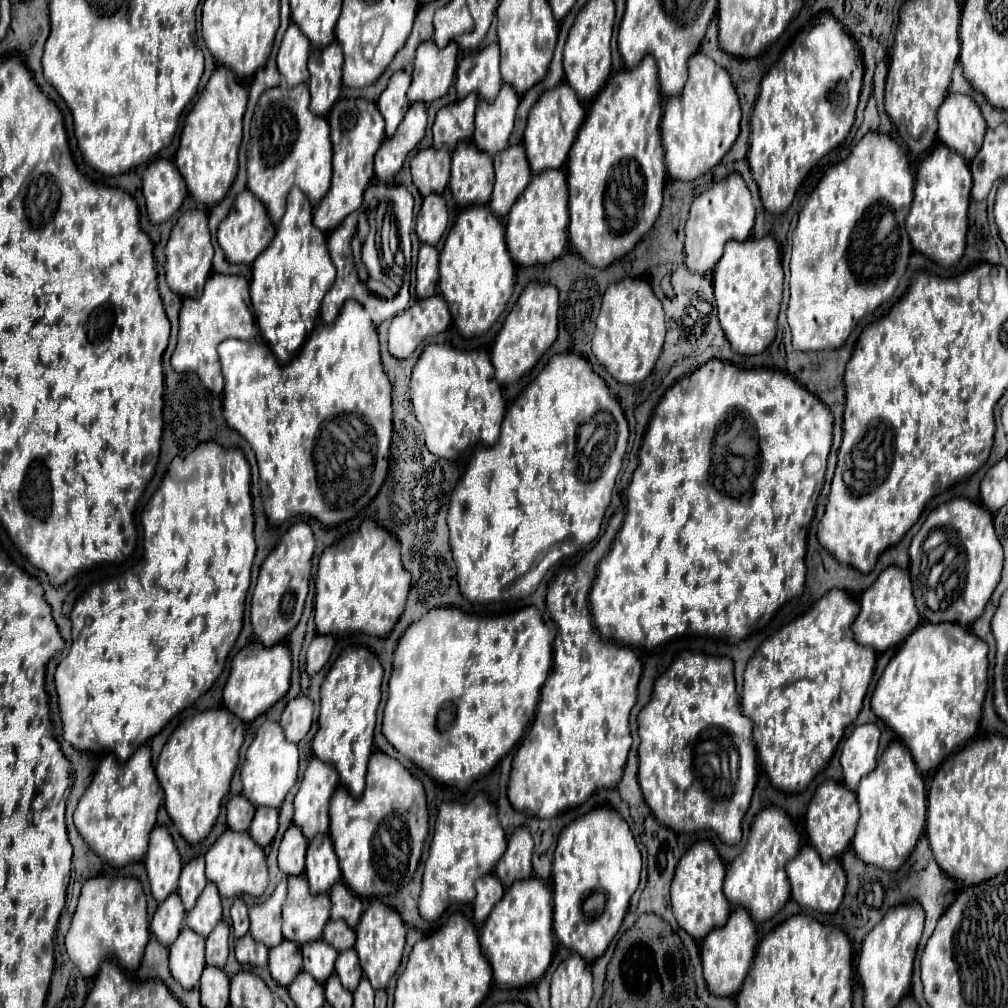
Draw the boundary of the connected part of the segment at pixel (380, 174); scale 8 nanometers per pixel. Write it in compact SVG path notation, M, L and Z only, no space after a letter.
M415 103L401 121L395 137L385 139L375 155L375 179L389 183L401 171L405 157L421 143L427 127L427 105Z

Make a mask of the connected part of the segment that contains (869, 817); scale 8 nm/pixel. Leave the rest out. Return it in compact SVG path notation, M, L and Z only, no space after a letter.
M893 741L885 749L875 773L869 773L859 783L857 799L861 819L853 839L853 851L867 865L883 871L899 871L923 835L927 815L925 783L917 771L911 751L903 743Z

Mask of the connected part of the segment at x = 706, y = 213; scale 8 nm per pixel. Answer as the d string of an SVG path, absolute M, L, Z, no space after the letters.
M729 175L727 179L715 183L711 189L703 191L689 209L689 219L685 223L685 267L691 273L709 277L723 255L727 241L745 241L751 237L755 223L755 207L751 193L741 177Z

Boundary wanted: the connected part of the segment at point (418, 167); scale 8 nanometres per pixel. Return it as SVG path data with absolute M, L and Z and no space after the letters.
M421 149L411 159L411 175L417 191L427 197L431 193L443 195L449 183L449 163L451 151L449 149Z

